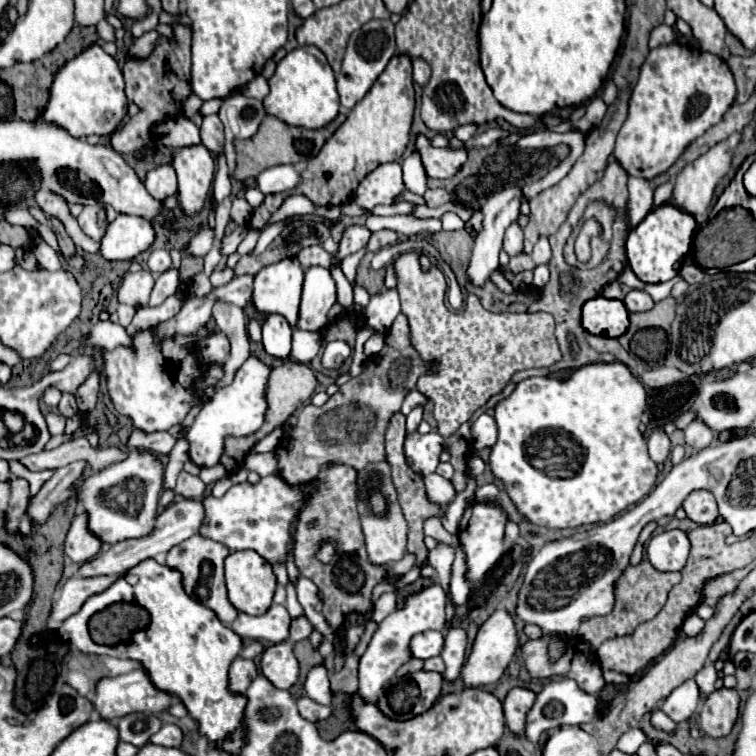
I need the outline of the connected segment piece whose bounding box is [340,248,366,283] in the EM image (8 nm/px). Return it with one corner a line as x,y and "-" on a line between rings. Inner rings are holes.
363,248
356,253
349,255
348,257
344,258
341,261
340,267
346,278
349,280
349,282
351,283
355,282
357,268
360,264
360,261
364,257
365,253
366,249

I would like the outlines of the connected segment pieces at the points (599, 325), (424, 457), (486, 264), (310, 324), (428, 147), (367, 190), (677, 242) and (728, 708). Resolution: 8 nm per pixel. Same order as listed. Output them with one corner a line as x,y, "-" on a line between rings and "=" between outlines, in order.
590,299
582,309
582,327
592,335
620,337
628,329
628,309
620,299
=
414,431
406,435
404,441
406,461
420,475
430,475
436,471
442,451
444,451
444,439
438,433
420,435
418,431
=
506,187
504,191
500,193
494,193
492,197
488,197
488,201
484,203
482,207
482,213
484,213
484,227
482,231
478,233
476,241
474,241
474,251
472,251
472,259
470,259
470,265
468,265
468,283
474,285
474,287
484,287
484,283
488,281
490,273
500,267
498,265
498,253
502,249
502,239
504,239
504,229
518,219
518,209
520,209
520,203
522,203
522,195
520,195
520,189
518,187
=
324,267
306,269
296,329
322,331
328,323
328,311
334,303
336,303
336,287
330,271
=
416,135
414,151
420,153
422,165
428,177
448,179
460,171
460,167
468,159
468,149
452,149
452,147
434,147
426,135
=
384,163
364,177
354,195
354,201
368,207
374,207
378,203
394,205
398,195
404,191
406,185
402,181
402,167
398,163
=
662,205
650,211
642,219
642,223
628,233
626,239
628,265
634,271
634,275
644,283
664,283
674,279
680,271
678,267
690,253
694,229
696,229
696,221
692,219
692,215
678,211
672,205
=
718,689
708,695
700,711
700,727
710,737
724,737
732,731
738,719
740,695
736,689

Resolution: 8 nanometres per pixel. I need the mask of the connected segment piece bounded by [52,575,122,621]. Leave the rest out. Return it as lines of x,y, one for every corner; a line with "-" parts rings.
74,575
74,577
70,577
58,593
58,599
56,599
54,609
52,609
52,619
64,621
70,615
78,613
88,597
106,591
120,577
122,575
108,575
108,577
80,577
80,575

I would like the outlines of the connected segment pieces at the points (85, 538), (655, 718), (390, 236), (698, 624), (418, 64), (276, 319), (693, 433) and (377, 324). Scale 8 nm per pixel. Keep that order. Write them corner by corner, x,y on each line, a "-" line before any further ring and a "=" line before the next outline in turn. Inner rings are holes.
78,513
66,537
66,549
64,549
66,557
74,563
86,563
100,551
100,545
102,545
100,539
96,539
94,535
88,535
84,513
=
660,709
652,713
652,725
656,729
662,729
662,731
674,731
676,729
676,723
664,711
660,711
=
384,229
384,231
372,233
372,237
370,237
366,249
372,251
372,253
376,253
376,251
380,251
382,247
388,247
388,245
394,245
394,243
398,243
398,235
396,235
394,231
=
692,613
692,615
686,617
686,621
682,625
682,631
684,631
686,637
696,637
702,631
702,627
704,627
704,621
696,613
=
416,57
412,59
412,67
414,67
414,81
424,87
430,79
430,65
422,57
=
268,315
262,323
262,345
268,355
288,359
292,347
292,329
282,315
=
694,419
686,429
684,429
684,435
686,435
686,445
694,447
694,449
704,449
710,445
710,441
714,439
714,433
712,429
700,421
700,419
=
386,289
378,295
370,297
370,303
366,307
366,325
372,327
376,333
384,335
392,321
396,319
396,315
400,313
400,301
396,295
396,289

